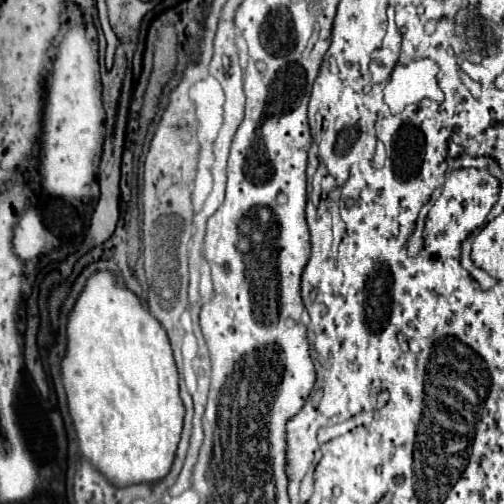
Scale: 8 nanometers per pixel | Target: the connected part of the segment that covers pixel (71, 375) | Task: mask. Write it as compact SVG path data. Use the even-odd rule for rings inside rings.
M95 271L87 279L81 295L77 297L77 301L69 313L69 319L67 319L67 351L65 351L65 357L61 361L61 377L63 377L63 387L67 391L69 413L71 413L75 431L77 431L81 455L85 459L89 459L109 479L109 483L115 483L117 487L125 487L125 485L143 483L143 481L151 483L151 481L157 481L157 479L167 475L167 471L173 463L173 457L175 457L175 449L177 449L177 443L181 437L181 427L183 427L183 415L185 415L185 407L183 407L181 397L179 397L179 377L177 377L177 367L173 361L173 351L171 351L167 333L161 327L161 323L151 315L151 311L141 301L141 297L135 295L131 289L127 289L121 283L121 277L115 271Z

